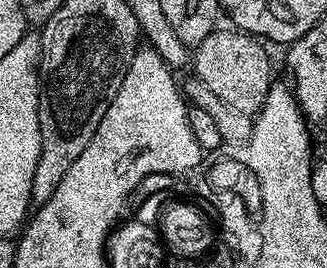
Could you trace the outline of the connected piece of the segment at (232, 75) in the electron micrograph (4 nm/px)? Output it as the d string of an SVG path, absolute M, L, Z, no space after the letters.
M215 31L203 39L191 53L191 69L194 69L196 80L207 83L227 107L235 107L235 111L255 115L263 107L267 99L267 91L271 84L269 78L269 57L265 54L266 46L258 38L240 31L221 33Z

